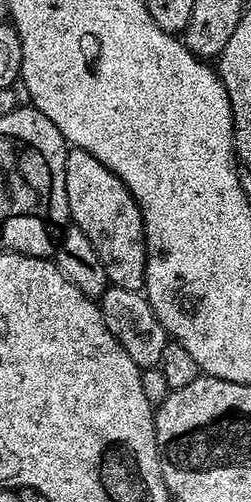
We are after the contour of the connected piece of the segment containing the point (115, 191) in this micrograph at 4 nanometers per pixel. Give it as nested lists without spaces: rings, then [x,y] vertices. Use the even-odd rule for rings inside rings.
[[[75,147],[65,153],[65,185],[70,221],[95,246],[110,285],[141,292],[145,287],[145,227],[131,190],[95,154]]]

